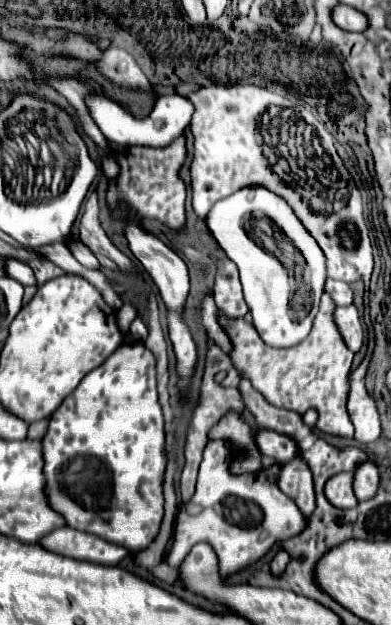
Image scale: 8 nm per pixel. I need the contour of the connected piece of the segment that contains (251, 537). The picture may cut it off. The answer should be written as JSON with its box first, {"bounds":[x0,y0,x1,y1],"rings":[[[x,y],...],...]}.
{"bounds":[163,440,305,575],"rings":[[[223,440],[209,441],[203,451],[203,459],[197,477],[197,491],[187,503],[179,503],[175,517],[175,535],[169,553],[163,563],[179,567],[183,557],[195,543],[209,543],[217,557],[221,575],[231,575],[257,559],[261,559],[275,543],[281,543],[305,527],[305,517],[297,505],[279,491],[277,485],[267,483],[261,475],[231,477],[229,473],[229,443]]]}

